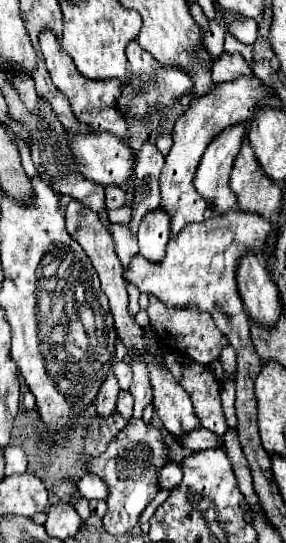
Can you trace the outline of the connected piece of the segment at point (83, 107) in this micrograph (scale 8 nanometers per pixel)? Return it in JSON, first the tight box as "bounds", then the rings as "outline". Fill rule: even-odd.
{"bounds":[39,31,129,139],"outline":[[[43,31],[39,35],[39,43],[41,43],[41,53],[45,57],[45,65],[47,71],[55,83],[55,87],[69,99],[73,115],[77,117],[79,123],[89,125],[93,131],[109,131],[121,139],[129,137],[129,127],[127,127],[127,117],[125,113],[117,107],[117,99],[121,97],[121,91],[125,87],[123,81],[117,79],[109,79],[109,81],[91,81],[83,75],[79,75],[73,59],[69,55],[65,55],[61,51],[59,39],[51,33],[51,31]]]}

